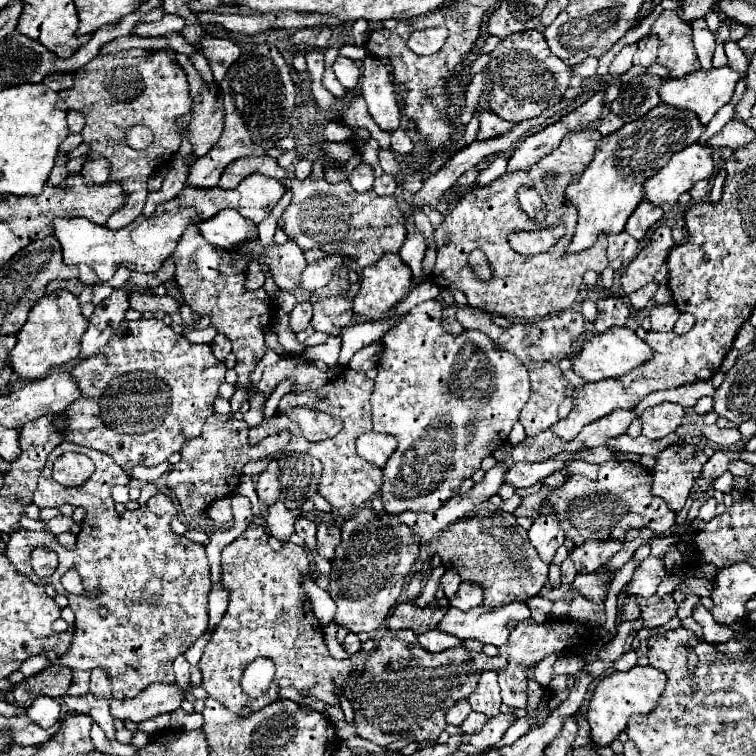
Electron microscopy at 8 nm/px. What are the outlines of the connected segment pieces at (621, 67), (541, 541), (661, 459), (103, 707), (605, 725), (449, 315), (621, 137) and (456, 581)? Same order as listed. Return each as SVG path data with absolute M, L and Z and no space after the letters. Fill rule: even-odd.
M632 44L632 46L624 46L622 52L612 60L612 64L610 64L610 74L612 74L612 76L624 74L624 72L632 66L632 56L634 56L634 52L636 52L636 46L634 46L634 44Z
M556 512L540 514L538 518L534 518L532 528L528 530L528 540L538 550L538 556L546 564L550 564L556 548L566 542L566 536L560 528L560 520L556 520Z
M672 444L656 456L656 466L652 470L652 492L664 498L664 502L680 512L694 482L702 476L702 466L706 462L704 452L694 444Z
M86 694L86 696L64 696L62 698L68 706L70 712L78 712L78 714L88 714L92 716L92 720L104 730L106 738L108 740L114 740L114 734L116 734L116 728L114 728L114 718L110 716L110 710L108 710L108 700L104 698L94 698L92 694Z
M634 666L628 672L612 672L606 678L602 678L598 688L592 694L592 700L586 712L592 742L596 746L610 746L610 742L616 740L622 730L626 730L628 718L632 714L652 712L652 708L656 706L656 700L660 698L660 692L664 690L664 684L666 684L666 674L652 666Z
M447 306L443 309L442 328L444 328L446 332L450 332L450 334L458 334L458 332L464 330L464 328L460 326L460 322L456 319L455 306Z
M660 104L652 108L646 116L640 120L634 120L630 124L624 124L614 134L604 136L598 146L594 160L588 164L588 168L566 188L566 206L574 206L578 210L578 222L576 232L566 248L568 254L578 254L598 240L600 234L618 234L624 230L626 220L636 210L636 206L644 200L642 184L660 170L674 152L694 144L700 134L704 132L704 126L698 122L692 112L676 110L666 104ZM670 140L678 140L674 146L678 148L654 148L654 144L666 144Z
M446 570L446 574L442 576L440 584L442 584L442 590L444 590L446 598L450 600L456 594L456 588L460 586L460 576L456 572L452 572L452 570Z

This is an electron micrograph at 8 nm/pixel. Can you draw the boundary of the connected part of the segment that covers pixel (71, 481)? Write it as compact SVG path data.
M66 452L60 456L60 460L66 460L66 486L78 486L84 484L84 480L90 478L94 472L94 464L88 456Z

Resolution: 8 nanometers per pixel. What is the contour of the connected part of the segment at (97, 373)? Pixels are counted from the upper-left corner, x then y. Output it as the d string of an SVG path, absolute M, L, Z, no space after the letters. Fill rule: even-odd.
M156 318L122 320L110 342L100 348L98 354L76 364L70 372L72 378L78 380L82 396L74 400L66 412L56 414L56 428L62 428L62 438L66 442L76 442L108 454L132 478L132 468L158 466L188 440L200 436L204 420L214 414L212 402L224 382L224 372L226 366L216 360L210 344L192 344Z

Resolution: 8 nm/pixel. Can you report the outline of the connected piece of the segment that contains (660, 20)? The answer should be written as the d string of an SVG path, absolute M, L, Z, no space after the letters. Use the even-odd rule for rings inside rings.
M664 10L652 24L650 34L660 42L658 64L668 68L668 78L684 78L700 70L700 62L692 44L692 28L684 24L674 10Z

